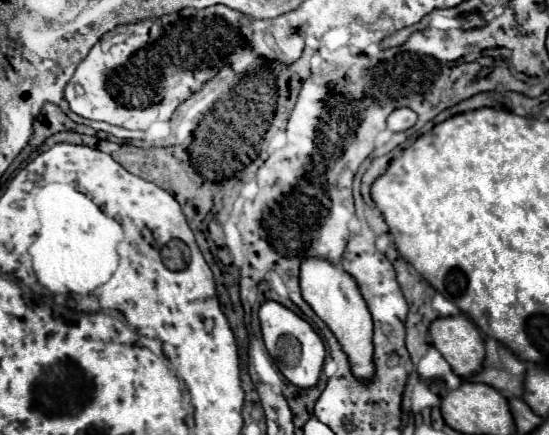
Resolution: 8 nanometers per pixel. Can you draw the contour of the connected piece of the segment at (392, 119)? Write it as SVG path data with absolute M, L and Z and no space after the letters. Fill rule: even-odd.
M396 109L390 117L388 117L388 129L394 131L394 133L400 133L400 131L408 131L410 127L414 127L416 123L416 113L412 109Z

